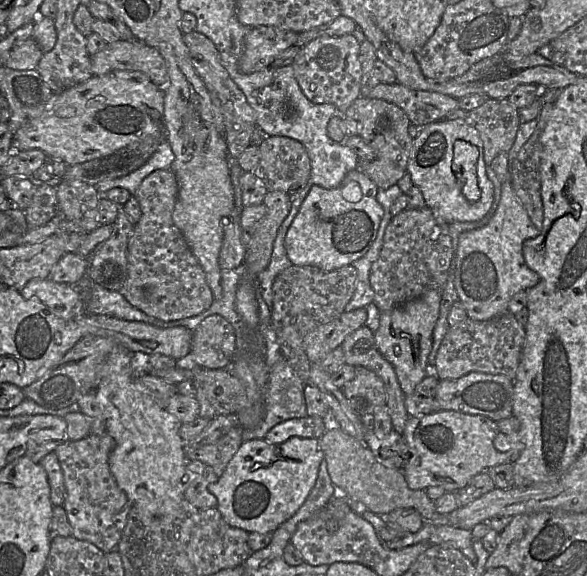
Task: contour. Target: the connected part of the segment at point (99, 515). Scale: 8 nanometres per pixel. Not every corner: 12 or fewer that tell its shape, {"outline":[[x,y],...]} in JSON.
{"outline":[[114,439],[64,440],[72,536],[116,550],[131,509],[110,471]]}

